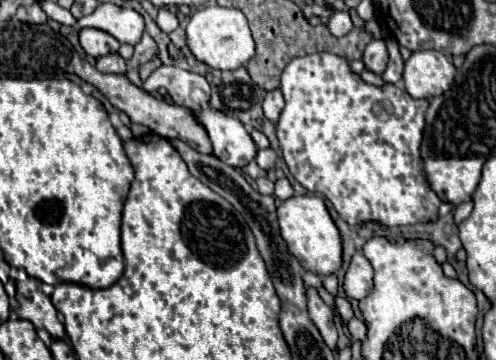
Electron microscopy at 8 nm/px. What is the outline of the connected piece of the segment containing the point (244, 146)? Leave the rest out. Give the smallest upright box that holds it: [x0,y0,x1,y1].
[198,108,256,168]

